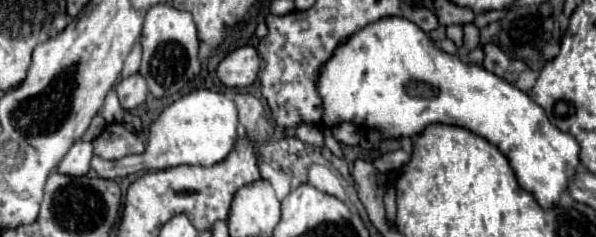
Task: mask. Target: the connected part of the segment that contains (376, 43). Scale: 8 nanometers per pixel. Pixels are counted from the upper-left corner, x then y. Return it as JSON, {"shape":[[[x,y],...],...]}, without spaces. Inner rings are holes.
{"shape":[[[381,18],[379,22],[369,24],[369,28],[361,28],[357,36],[349,36],[349,40],[345,40],[345,44],[333,52],[333,60],[321,68],[317,92],[321,92],[321,102],[325,104],[325,116],[321,122],[327,128],[341,122],[353,122],[359,130],[377,130],[381,138],[413,138],[429,124],[451,124],[471,130],[499,148],[499,152],[509,160],[521,188],[533,194],[543,208],[557,204],[579,164],[577,140],[553,126],[543,108],[537,106],[525,92],[481,68],[479,64],[461,62],[459,56],[443,52],[431,42],[427,32],[405,18]]]}

